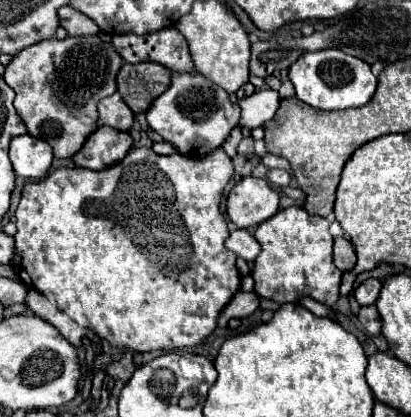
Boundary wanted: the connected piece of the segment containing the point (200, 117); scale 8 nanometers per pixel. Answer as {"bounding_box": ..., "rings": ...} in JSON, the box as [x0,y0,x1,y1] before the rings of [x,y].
{"bounding_box":[146,73,240,157],"rings":[[[172,73],[172,83],[162,97],[156,97],[146,111],[148,125],[164,137],[178,153],[204,157],[218,149],[240,121],[240,107],[230,101],[228,93],[202,77],[200,73]]]}

